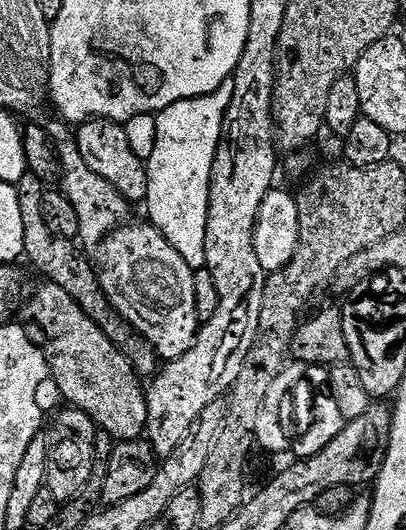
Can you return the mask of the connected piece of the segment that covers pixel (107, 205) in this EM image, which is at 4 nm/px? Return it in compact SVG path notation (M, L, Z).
M55 121L55 124L50 125L49 132L58 147L58 159L62 171L61 190L69 197L69 201L73 201L73 209L77 209L78 240L86 250L98 250L102 246L103 240L111 232L128 222L129 203L113 184L105 181L103 177L97 177L97 173L93 173L93 169L89 169L89 165L85 165L85 157L81 157L75 135L68 124Z

